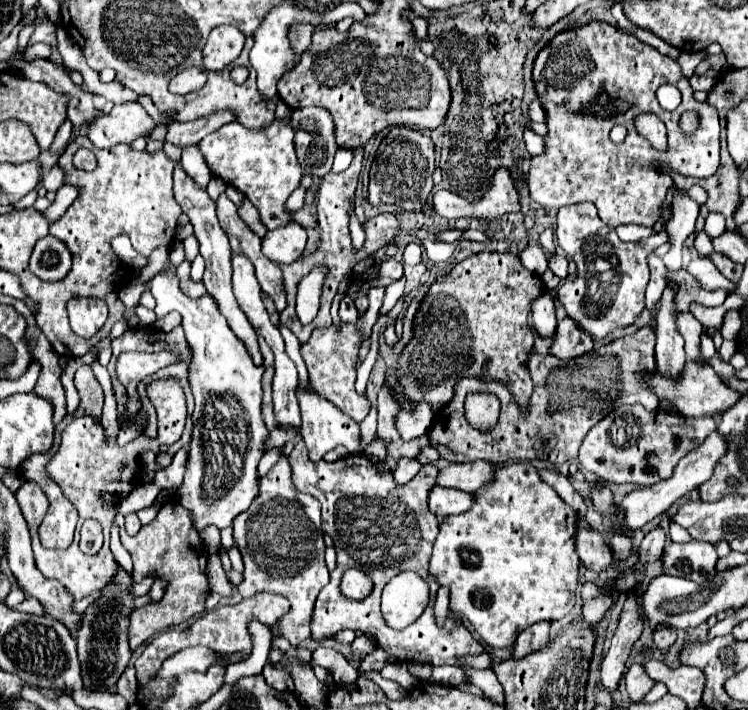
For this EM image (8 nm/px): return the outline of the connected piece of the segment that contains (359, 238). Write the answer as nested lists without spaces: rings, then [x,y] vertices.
[[[352,215],[352,219],[350,219],[350,233],[352,233],[352,245],[354,245],[354,251],[362,249],[366,235],[364,235],[364,229],[360,227],[356,215]]]

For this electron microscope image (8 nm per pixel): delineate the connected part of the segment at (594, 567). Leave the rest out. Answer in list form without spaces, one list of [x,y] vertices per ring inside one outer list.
[[[592,527],[578,531],[578,535],[574,539],[574,547],[576,547],[576,553],[578,553],[580,561],[584,563],[584,567],[594,573],[608,569],[612,563],[612,551],[608,547],[608,541]]]

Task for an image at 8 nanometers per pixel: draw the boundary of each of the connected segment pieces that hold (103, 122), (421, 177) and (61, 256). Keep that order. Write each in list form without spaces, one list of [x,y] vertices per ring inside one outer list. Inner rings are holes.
[[[124,103],[114,105],[110,113],[98,115],[88,131],[86,137],[98,149],[110,149],[118,143],[132,143],[136,137],[146,135],[152,131],[156,123],[150,119],[146,109],[140,103]]]
[[[392,127],[388,131],[388,137],[380,143],[372,169],[370,169],[370,195],[368,201],[372,205],[390,203],[398,205],[406,211],[420,211],[434,187],[432,173],[434,173],[434,143],[430,137],[422,135],[420,131],[408,129],[408,127]],[[382,165],[390,165],[382,167]]]
[[[56,237],[40,239],[30,257],[30,271],[42,281],[60,281],[72,267],[68,247]]]

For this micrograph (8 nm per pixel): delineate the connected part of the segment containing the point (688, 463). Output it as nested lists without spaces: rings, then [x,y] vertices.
[[[712,433],[698,449],[694,449],[694,453],[688,453],[678,465],[676,465],[676,473],[666,479],[666,481],[660,481],[652,487],[642,487],[642,489],[636,489],[632,493],[628,493],[620,503],[618,507],[624,511],[624,523],[622,523],[622,529],[624,531],[636,531],[636,529],[642,529],[646,523],[650,523],[654,517],[662,515],[672,503],[676,503],[680,497],[688,495],[692,489],[700,487],[704,481],[708,481],[708,477],[712,475],[712,469],[716,467],[716,461],[726,453],[726,441],[724,437],[720,437],[720,433]]]

